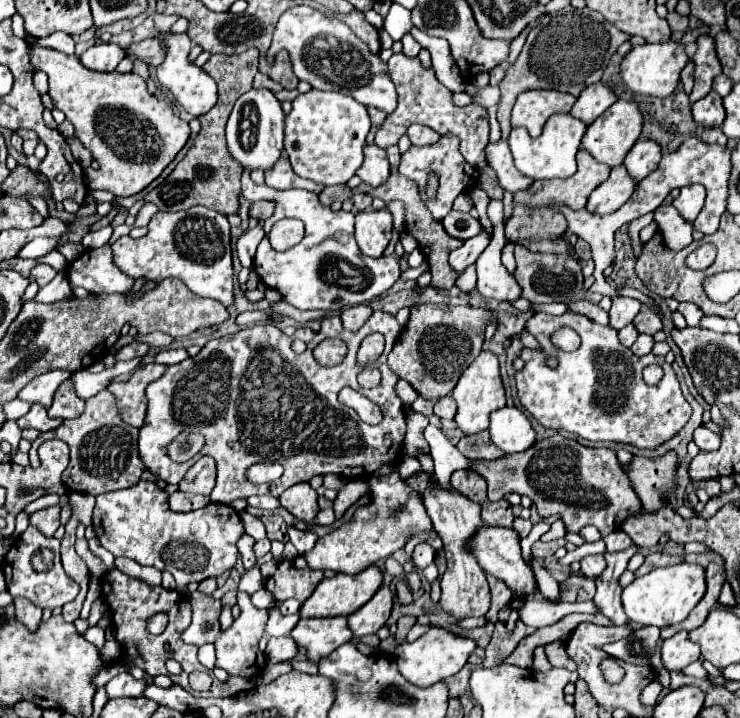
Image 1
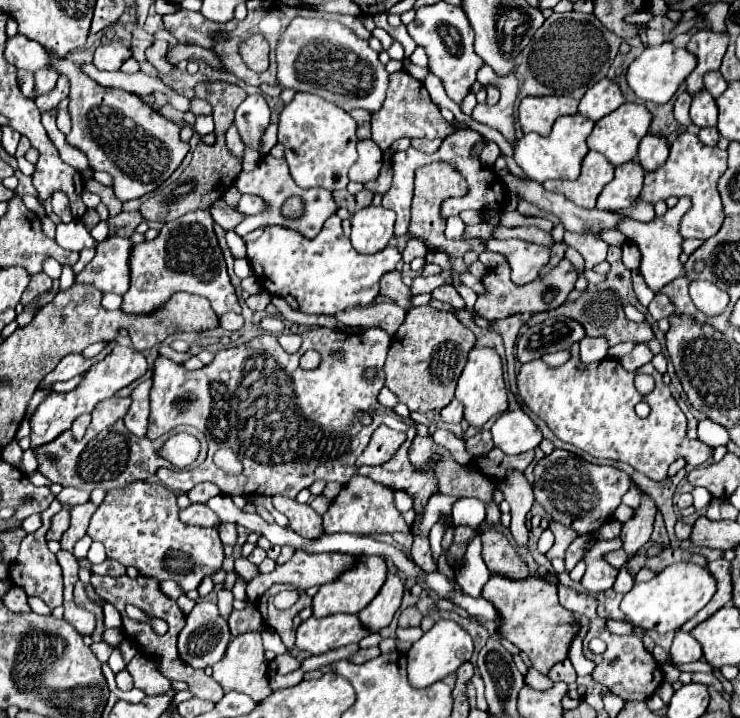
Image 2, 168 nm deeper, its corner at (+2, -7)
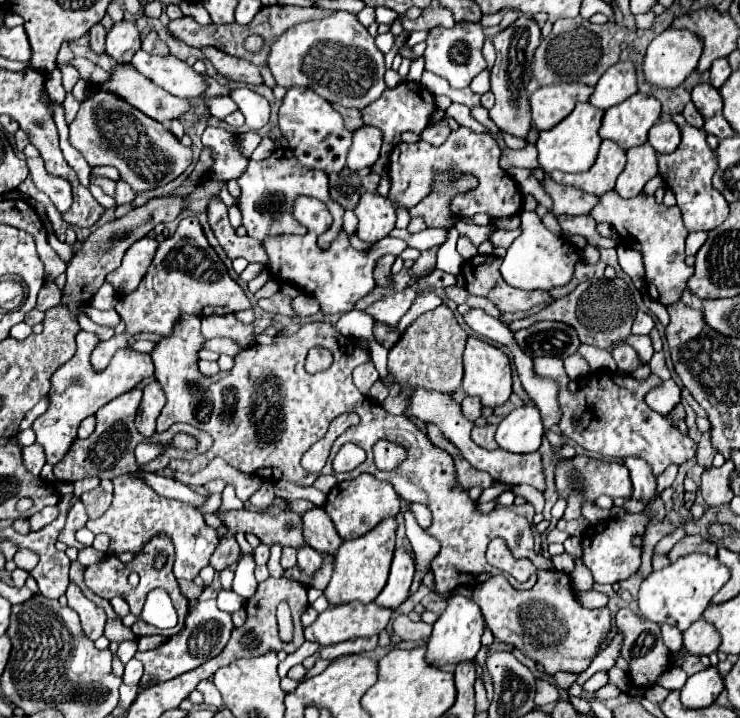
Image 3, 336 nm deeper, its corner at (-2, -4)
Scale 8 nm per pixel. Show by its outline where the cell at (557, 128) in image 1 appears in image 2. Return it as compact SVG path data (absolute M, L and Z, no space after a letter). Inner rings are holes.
M581 115L559 117L549 137L527 133L521 139L517 139L513 145L513 159L529 179L535 179L539 183L545 183L549 179L577 179L581 169L581 159L589 151L585 145L585 139L591 131L593 131L593 121Z

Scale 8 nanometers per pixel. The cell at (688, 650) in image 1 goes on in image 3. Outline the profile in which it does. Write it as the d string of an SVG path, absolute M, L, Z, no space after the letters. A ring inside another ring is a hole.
M697 620L683 632L683 648L693 656L709 656L717 652L721 644L721 636L717 628L707 620Z

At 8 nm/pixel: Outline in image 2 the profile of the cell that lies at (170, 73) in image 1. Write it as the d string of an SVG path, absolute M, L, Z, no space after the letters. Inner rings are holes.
M197 115L197 117L195 117L195 123L193 123L193 129L195 129L199 135L211 133L211 131L213 131L213 117L211 117L211 115Z

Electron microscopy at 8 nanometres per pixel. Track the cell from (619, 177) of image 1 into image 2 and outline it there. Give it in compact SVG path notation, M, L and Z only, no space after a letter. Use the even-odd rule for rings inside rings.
M637 161L623 163L621 167L617 167L613 181L605 185L601 195L597 197L597 209L619 211L619 209L631 207L641 193L643 177L645 177L645 171Z

